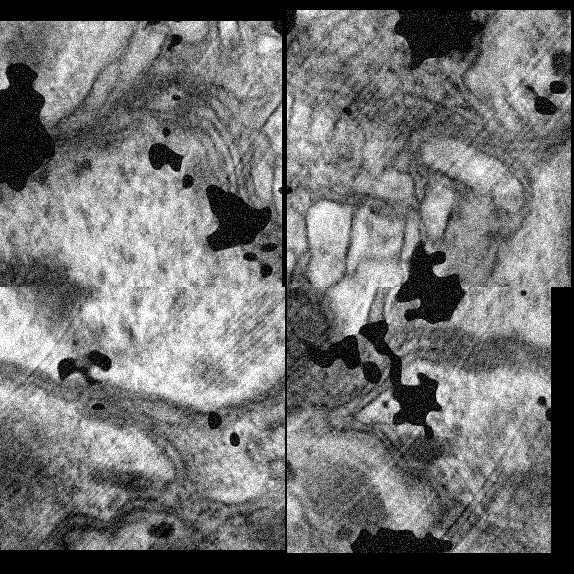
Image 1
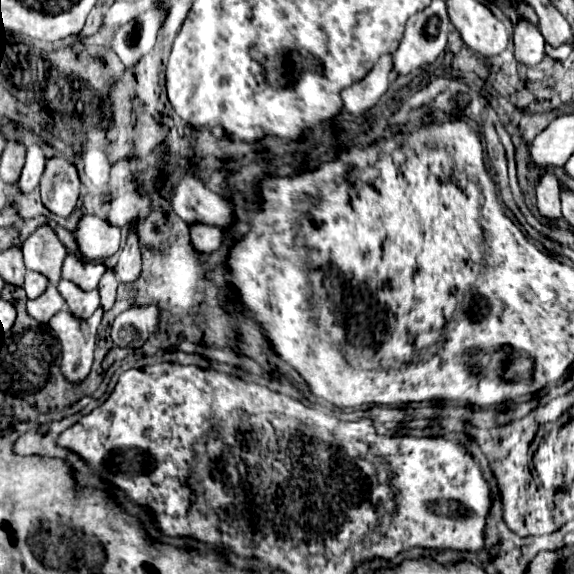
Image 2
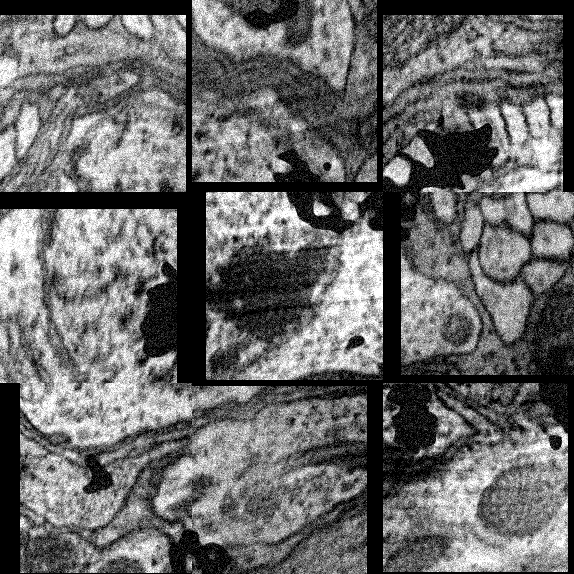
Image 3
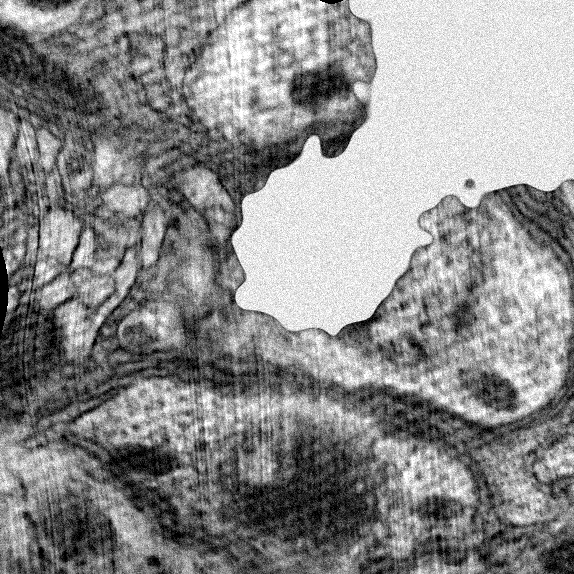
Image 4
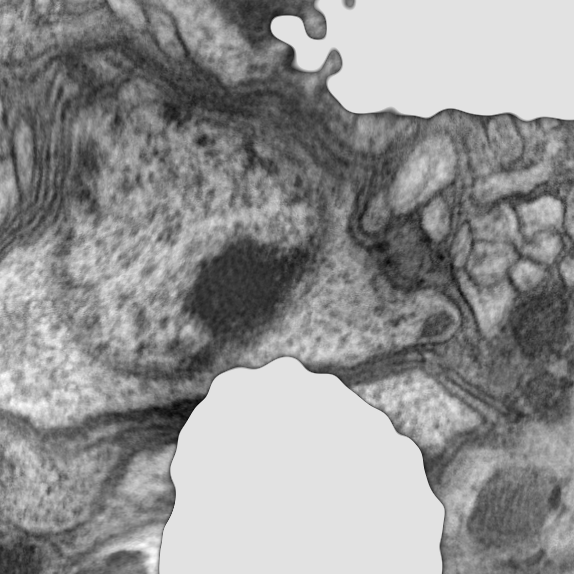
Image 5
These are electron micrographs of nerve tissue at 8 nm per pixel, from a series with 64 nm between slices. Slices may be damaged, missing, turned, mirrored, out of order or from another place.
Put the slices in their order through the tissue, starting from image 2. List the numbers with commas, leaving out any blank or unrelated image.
2, 4, 1, 5, 3

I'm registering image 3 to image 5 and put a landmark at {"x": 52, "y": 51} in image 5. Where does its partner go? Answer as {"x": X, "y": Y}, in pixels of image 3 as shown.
{"x": 70, "y": 79}

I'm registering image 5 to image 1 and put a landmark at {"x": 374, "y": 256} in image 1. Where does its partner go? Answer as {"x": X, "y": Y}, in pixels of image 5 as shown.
{"x": 500, "y": 250}

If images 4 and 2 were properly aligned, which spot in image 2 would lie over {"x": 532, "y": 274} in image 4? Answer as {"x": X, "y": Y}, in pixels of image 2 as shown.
{"x": 546, "y": 269}

